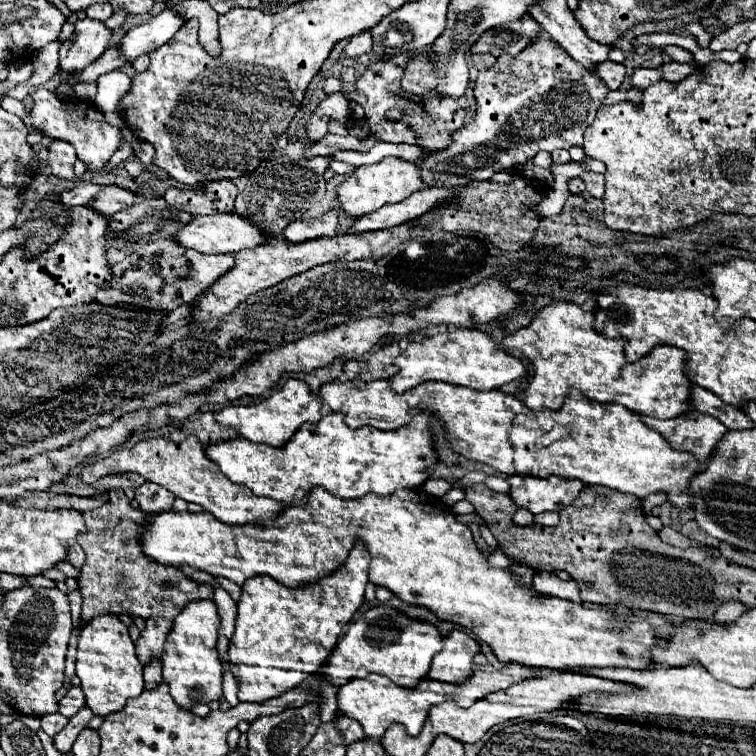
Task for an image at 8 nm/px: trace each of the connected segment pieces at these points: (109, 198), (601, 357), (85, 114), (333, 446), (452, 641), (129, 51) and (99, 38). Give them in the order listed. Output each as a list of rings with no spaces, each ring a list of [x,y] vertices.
[[[105,186],[105,190],[101,190],[87,206],[91,206],[93,210],[99,210],[99,214],[117,214],[121,210],[127,210],[135,204],[141,204],[145,200],[143,194],[139,192],[131,192],[131,190],[125,190],[121,186]]]
[[[553,300],[551,304],[543,306],[533,322],[525,328],[515,330],[509,334],[509,338],[503,338],[501,346],[509,352],[517,352],[525,356],[531,366],[533,366],[533,378],[529,386],[525,388],[521,400],[527,408],[531,410],[557,410],[559,404],[563,404],[565,396],[571,390],[583,392],[587,398],[597,400],[601,404],[621,404],[633,412],[645,414],[645,416],[655,416],[655,418],[675,418],[689,408],[689,378],[683,374],[683,364],[685,364],[685,354],[681,348],[659,344],[655,346],[649,354],[639,358],[634,363],[627,363],[623,356],[623,338],[603,338],[593,330],[593,312],[585,312],[579,304],[567,302],[567,300]]]
[[[39,88],[31,94],[33,108],[29,112],[29,120],[35,128],[39,128],[47,138],[57,138],[73,144],[77,158],[85,162],[87,170],[99,170],[103,168],[109,158],[119,150],[123,144],[123,134],[119,128],[111,126],[103,112],[95,106],[95,102],[83,102],[83,100],[63,100],[55,92],[49,92],[45,88]]]
[[[333,412],[317,424],[303,424],[281,448],[235,438],[207,446],[205,454],[231,482],[245,484],[255,494],[273,498],[285,506],[301,504],[313,486],[323,486],[345,500],[361,498],[369,492],[389,496],[397,488],[421,486],[439,462],[433,452],[427,412],[415,414],[409,424],[391,432],[369,426],[351,430],[343,422],[343,414]]]
[[[453,630],[445,640],[443,650],[433,656],[433,664],[427,676],[443,682],[463,682],[471,676],[473,658],[477,654],[481,654],[479,642],[461,630]]]
[[[165,8],[159,16],[125,32],[117,44],[117,50],[123,58],[129,60],[127,64],[131,64],[135,58],[149,54],[157,50],[159,46],[163,46],[165,42],[169,42],[183,24],[185,20],[177,12]]]
[[[77,20],[73,36],[61,44],[59,66],[67,74],[83,70],[83,66],[95,62],[95,58],[99,58],[109,48],[111,36],[113,30],[99,20]]]

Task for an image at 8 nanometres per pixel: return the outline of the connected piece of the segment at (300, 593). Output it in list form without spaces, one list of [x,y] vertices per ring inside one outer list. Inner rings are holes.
[[[355,542],[343,566],[327,574],[327,578],[307,586],[289,588],[267,574],[249,578],[243,584],[243,592],[237,602],[235,632],[229,642],[231,664],[243,666],[235,672],[241,702],[265,702],[281,696],[325,664],[343,626],[363,604],[365,586],[369,582],[369,560],[371,554],[367,546],[363,542]],[[267,668],[279,668],[285,672],[263,672]]]

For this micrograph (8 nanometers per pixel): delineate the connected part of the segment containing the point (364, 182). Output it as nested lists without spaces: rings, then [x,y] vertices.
[[[387,156],[377,164],[371,166],[359,166],[339,188],[339,202],[341,202],[341,210],[345,210],[349,216],[359,218],[363,214],[375,212],[377,208],[381,208],[383,204],[391,202],[401,202],[405,198],[409,198],[413,192],[423,188],[423,180],[421,180],[421,168],[415,162],[403,160],[403,158],[395,158],[395,156]]]

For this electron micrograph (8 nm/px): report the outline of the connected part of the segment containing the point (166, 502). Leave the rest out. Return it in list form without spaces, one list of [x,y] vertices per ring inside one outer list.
[[[145,482],[135,490],[135,500],[139,502],[139,510],[143,510],[145,514],[155,514],[169,510],[173,506],[175,496],[155,482]]]

